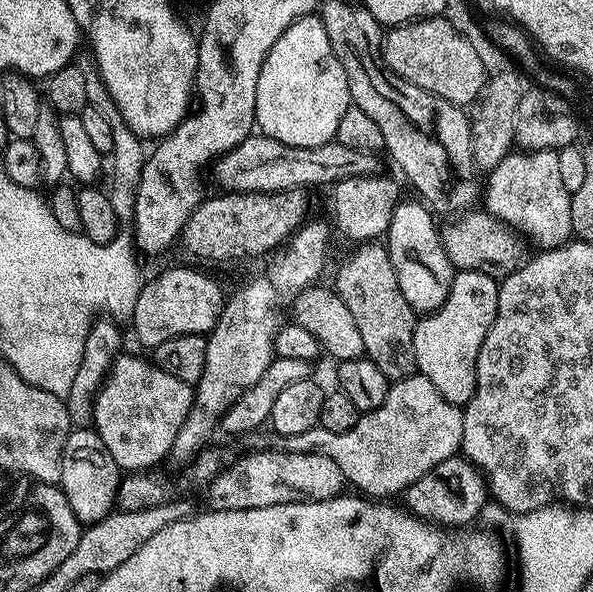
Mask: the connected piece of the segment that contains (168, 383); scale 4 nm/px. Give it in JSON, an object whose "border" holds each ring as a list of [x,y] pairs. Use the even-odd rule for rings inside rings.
{"border":[[[119,355],[112,361],[110,372],[94,396],[90,420],[93,422],[95,434],[101,439],[101,443],[105,443],[105,448],[109,455],[113,455],[120,470],[151,471],[166,453],[170,454],[174,450],[177,431],[181,431],[185,415],[189,415],[192,400],[192,386],[181,383],[181,379],[173,379],[173,375],[168,375],[166,371],[161,371],[154,360]]]}

